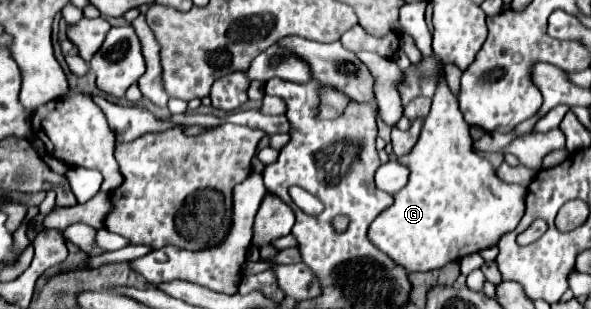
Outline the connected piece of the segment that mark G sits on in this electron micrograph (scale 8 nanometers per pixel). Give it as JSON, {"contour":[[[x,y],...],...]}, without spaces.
{"contour":[[[442,80],[438,92],[434,94],[430,114],[424,120],[416,146],[410,154],[398,158],[398,162],[410,170],[408,184],[394,194],[394,204],[370,224],[368,232],[370,240],[408,272],[438,270],[458,258],[494,246],[502,234],[518,226],[526,212],[526,188],[520,184],[502,182],[496,168],[484,156],[472,150],[472,138],[468,130],[470,126],[458,108],[458,100],[448,90],[446,80]]]}

